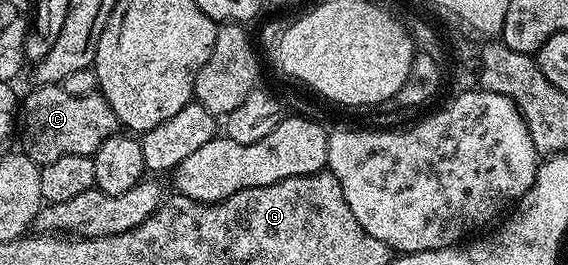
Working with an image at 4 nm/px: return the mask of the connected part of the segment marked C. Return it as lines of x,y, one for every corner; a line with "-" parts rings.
42,84
20,102
21,153
27,154
40,168
60,160
60,156
89,154
98,151
100,144
119,133
120,123
108,100
95,92
84,96
72,96
64,92
60,84

